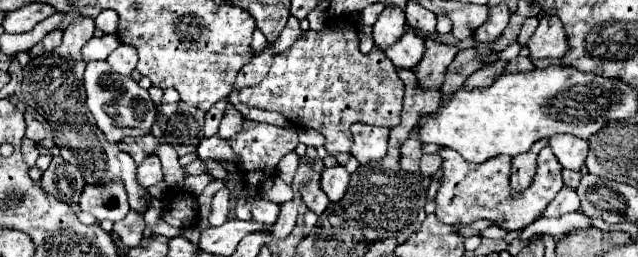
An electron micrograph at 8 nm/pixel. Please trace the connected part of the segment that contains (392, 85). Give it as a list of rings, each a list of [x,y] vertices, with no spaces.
[[[334,16],[334,18],[326,20],[326,24],[320,32],[314,32],[314,30],[304,32],[288,50],[274,54],[274,62],[262,82],[240,90],[240,102],[250,108],[280,112],[296,128],[318,130],[326,138],[324,148],[332,156],[336,156],[340,152],[350,152],[350,144],[352,144],[350,126],[354,122],[386,126],[386,128],[398,126],[400,112],[402,112],[404,84],[398,78],[394,64],[386,58],[386,54],[382,50],[372,48],[372,52],[368,52],[368,54],[360,52],[360,48],[358,48],[360,38],[358,38],[356,24],[358,22],[352,16]]]

